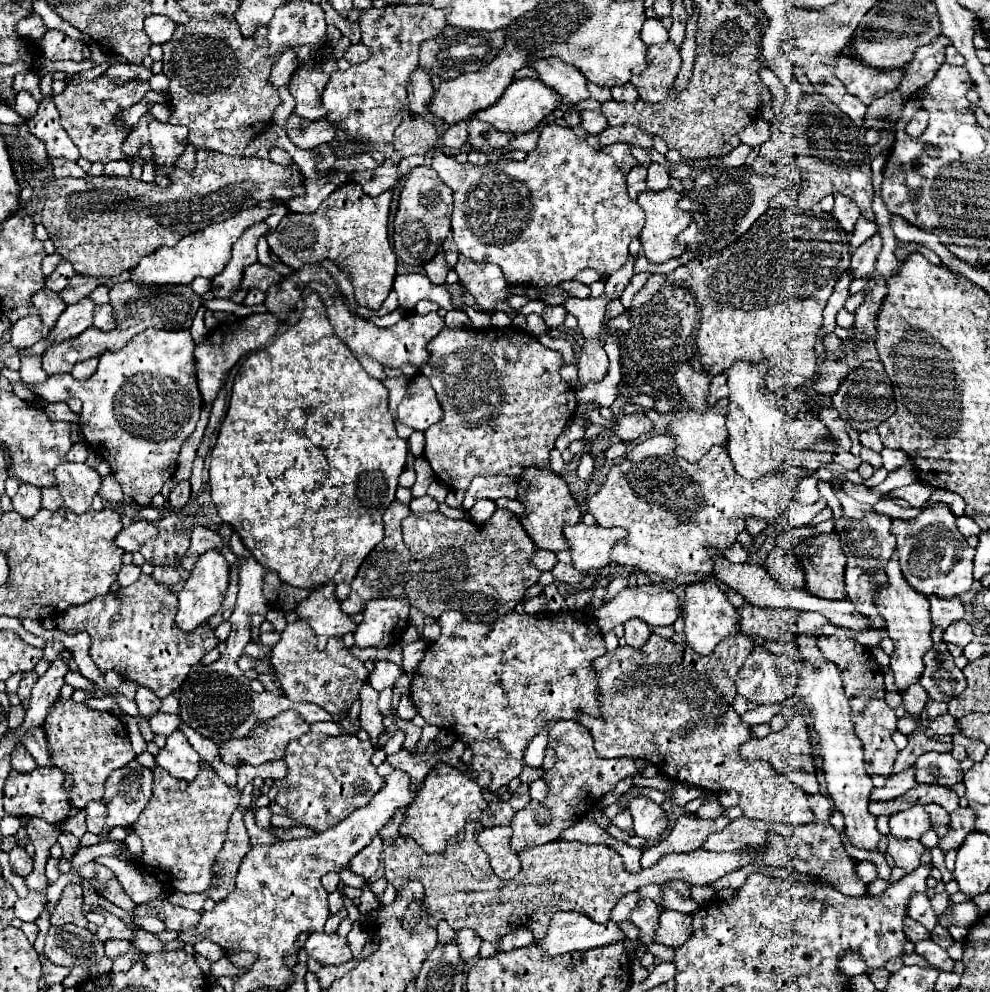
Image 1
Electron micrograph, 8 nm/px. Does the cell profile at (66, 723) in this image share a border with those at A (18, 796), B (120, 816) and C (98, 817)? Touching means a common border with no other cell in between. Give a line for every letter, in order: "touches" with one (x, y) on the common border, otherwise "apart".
A: touches (60, 769)
B: touches (111, 773)
C: touches (92, 800)

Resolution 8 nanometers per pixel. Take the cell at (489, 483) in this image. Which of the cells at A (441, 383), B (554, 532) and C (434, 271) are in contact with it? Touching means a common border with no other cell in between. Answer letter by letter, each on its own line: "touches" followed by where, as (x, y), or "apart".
A: touches (488, 475)
B: touches (516, 487)
C: apart

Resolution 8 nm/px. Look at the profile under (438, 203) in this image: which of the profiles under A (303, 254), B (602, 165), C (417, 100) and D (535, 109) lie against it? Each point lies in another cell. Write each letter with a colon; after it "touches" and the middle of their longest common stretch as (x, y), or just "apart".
A: touches (394, 253)
B: touches (449, 190)
C: apart
D: apart

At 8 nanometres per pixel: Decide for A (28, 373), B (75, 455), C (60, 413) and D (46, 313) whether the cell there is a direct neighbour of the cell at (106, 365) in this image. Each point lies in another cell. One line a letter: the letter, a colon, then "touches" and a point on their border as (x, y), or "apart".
A: touches (38, 384)
B: touches (87, 444)
C: touches (56, 402)
D: apart

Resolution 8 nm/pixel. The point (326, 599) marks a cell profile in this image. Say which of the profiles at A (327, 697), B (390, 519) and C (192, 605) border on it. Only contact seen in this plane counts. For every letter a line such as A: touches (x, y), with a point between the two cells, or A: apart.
A: touches (315, 635)
B: touches (342, 610)
C: apart

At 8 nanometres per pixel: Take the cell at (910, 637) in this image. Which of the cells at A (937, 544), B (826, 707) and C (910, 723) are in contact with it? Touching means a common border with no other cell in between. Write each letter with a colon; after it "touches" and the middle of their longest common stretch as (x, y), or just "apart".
A: touches (906, 579)
B: apart
C: apart

